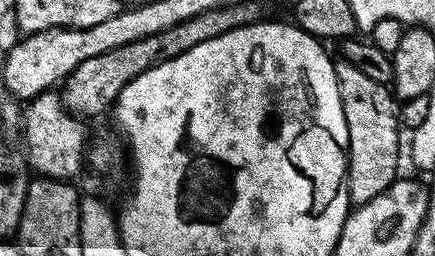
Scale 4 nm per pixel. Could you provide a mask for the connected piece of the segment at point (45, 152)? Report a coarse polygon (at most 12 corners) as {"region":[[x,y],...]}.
{"region":[[46,92],[23,110],[23,153],[34,175],[76,179],[85,126]]}

